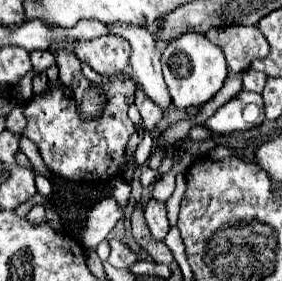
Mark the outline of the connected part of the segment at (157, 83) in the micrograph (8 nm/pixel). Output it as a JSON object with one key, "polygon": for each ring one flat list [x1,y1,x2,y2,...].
{"polygon":[[125,22,110,24,110,33,130,41,132,77,142,85,144,93,162,111,166,111,172,101,170,101,170,93,166,89,166,83,162,79,162,69,160,69,162,49,160,49,158,41,154,41,154,35,148,33,146,27]]}

